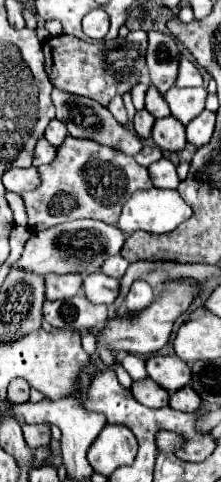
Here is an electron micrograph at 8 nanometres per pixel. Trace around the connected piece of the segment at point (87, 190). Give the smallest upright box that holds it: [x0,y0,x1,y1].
[21,136,153,230]

